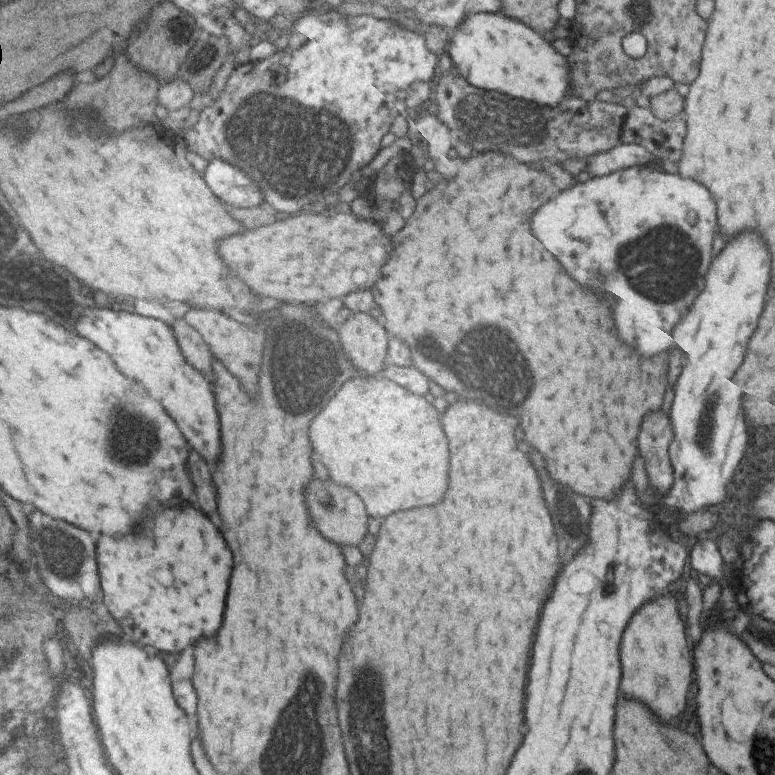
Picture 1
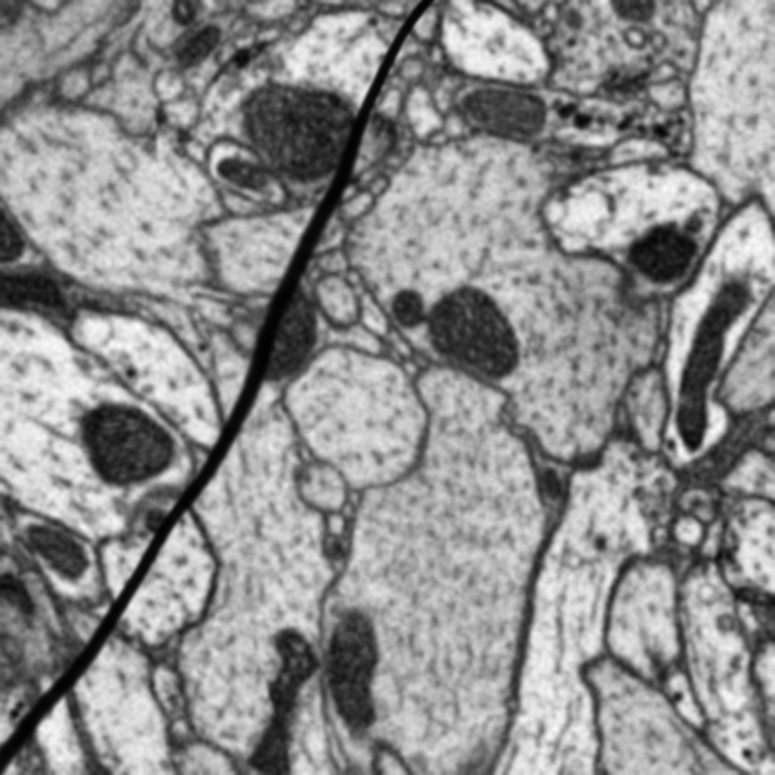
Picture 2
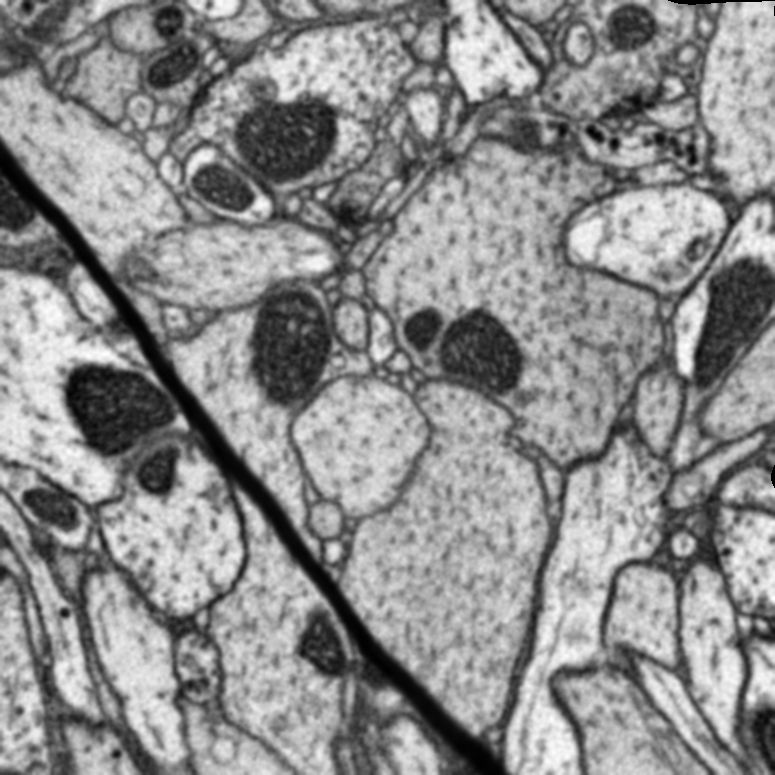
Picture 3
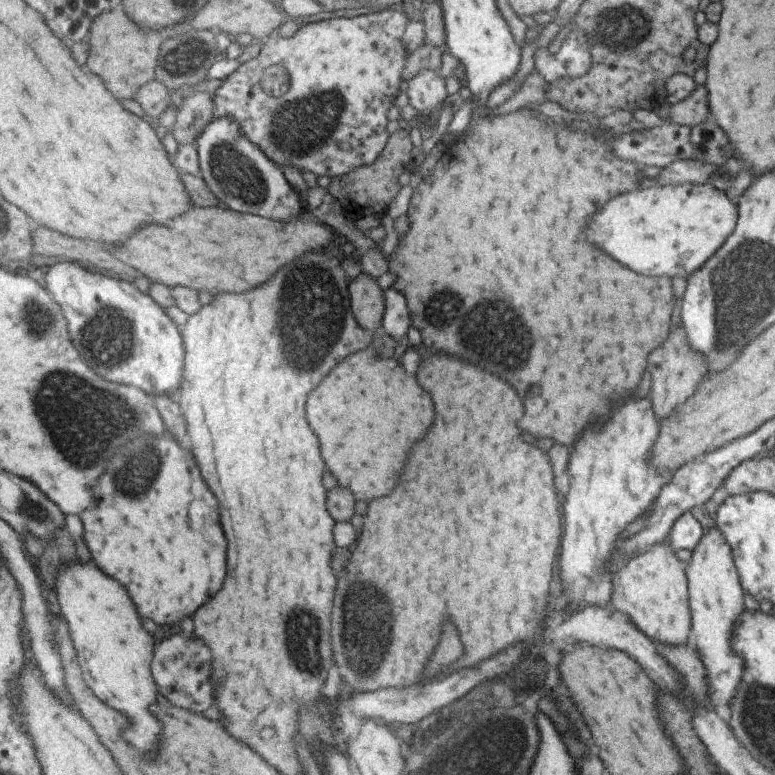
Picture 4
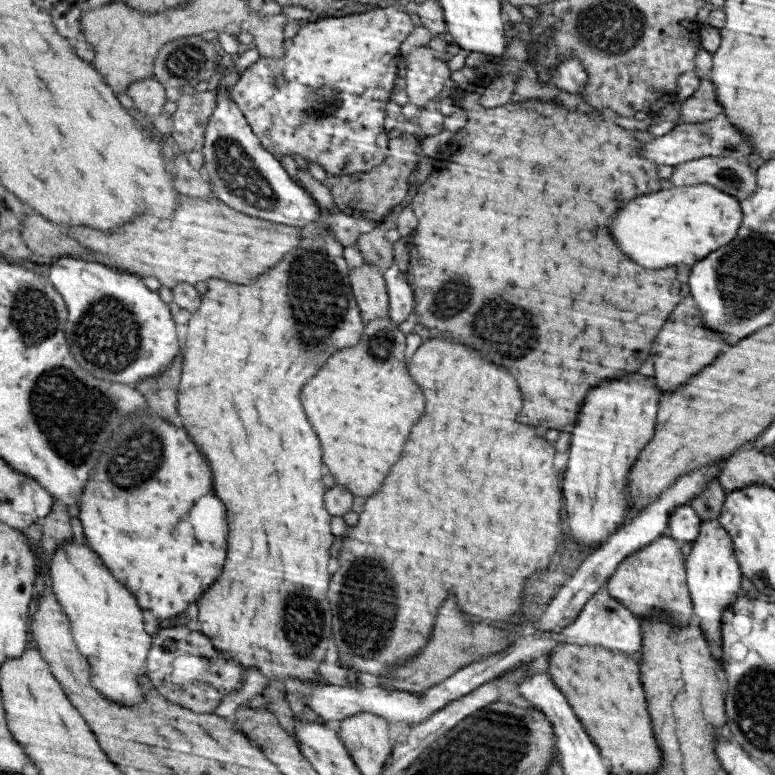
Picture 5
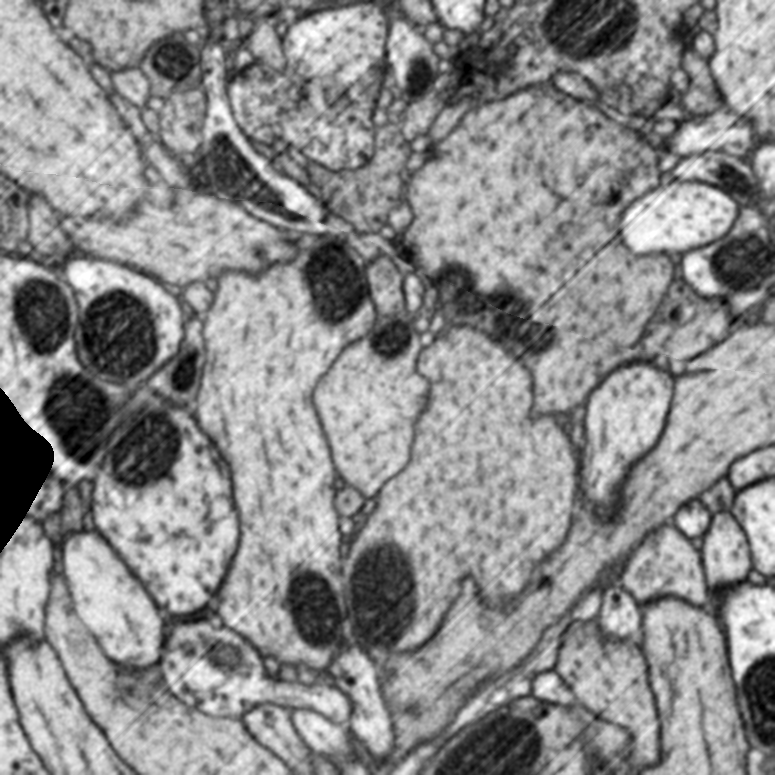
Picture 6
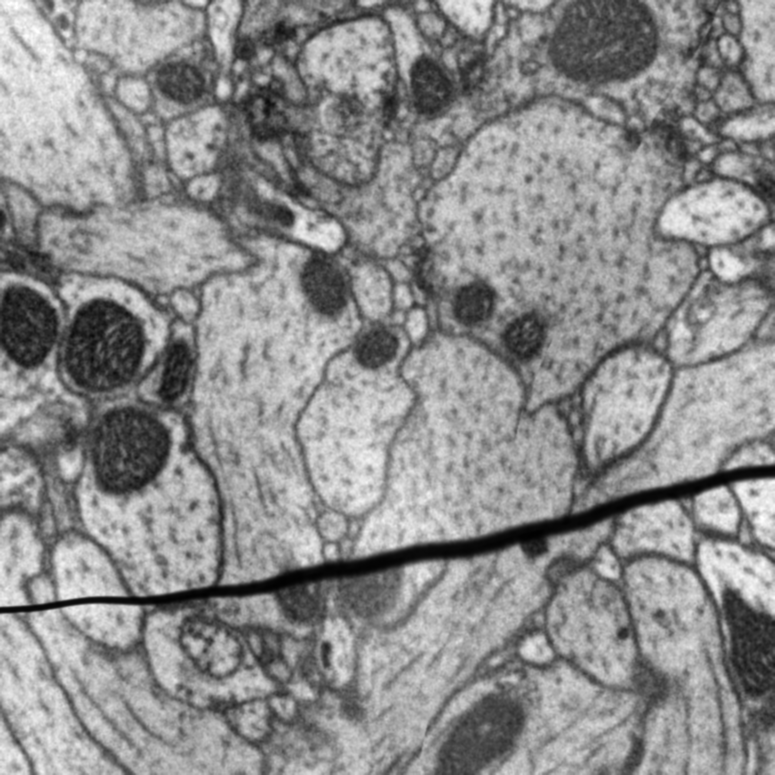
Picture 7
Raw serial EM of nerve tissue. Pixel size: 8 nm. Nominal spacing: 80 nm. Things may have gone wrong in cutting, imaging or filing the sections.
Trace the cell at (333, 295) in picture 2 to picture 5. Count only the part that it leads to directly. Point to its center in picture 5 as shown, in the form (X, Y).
(368, 284)

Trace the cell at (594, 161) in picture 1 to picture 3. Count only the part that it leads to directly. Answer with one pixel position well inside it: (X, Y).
(665, 173)

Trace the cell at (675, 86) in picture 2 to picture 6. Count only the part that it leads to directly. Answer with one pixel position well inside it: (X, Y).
(702, 97)

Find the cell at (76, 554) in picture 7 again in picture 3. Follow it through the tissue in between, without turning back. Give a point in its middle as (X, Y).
(136, 653)

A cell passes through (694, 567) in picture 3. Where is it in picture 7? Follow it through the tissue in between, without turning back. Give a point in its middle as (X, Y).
(716, 511)

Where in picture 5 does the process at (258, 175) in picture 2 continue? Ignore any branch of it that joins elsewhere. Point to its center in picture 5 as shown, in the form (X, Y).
(244, 175)

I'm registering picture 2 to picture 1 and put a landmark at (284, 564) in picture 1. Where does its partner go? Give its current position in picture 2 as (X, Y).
(261, 538)

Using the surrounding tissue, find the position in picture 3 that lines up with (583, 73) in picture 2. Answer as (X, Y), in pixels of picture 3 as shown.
(590, 92)

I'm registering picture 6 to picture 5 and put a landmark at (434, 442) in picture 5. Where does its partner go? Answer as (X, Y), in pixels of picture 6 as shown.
(446, 446)

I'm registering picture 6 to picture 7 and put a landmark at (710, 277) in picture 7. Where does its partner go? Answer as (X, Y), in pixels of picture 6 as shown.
(692, 275)

